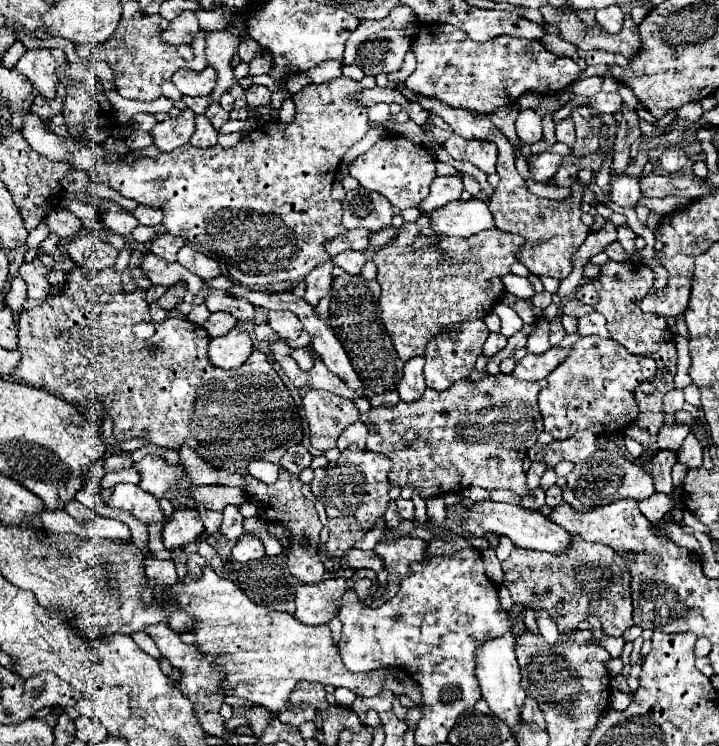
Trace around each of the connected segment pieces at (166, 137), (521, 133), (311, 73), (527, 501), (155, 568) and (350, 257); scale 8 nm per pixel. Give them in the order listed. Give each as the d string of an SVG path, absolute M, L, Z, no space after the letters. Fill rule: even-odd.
M183 110L179 116L159 122L151 130L151 134L155 138L153 144L163 152L171 152L177 146L187 144L193 132L195 132L195 124L193 124L193 114L189 110Z
M519 110L517 136L525 144L535 144L541 140L541 116L535 110Z
M335 60L321 62L321 64L317 64L315 68L309 68L309 70L305 72L305 76L307 76L311 82L315 82L315 84L329 82L329 80L341 76L341 62L335 62Z
M541 488L529 490L529 494L525 494L521 498L521 506L523 508L531 508L531 510L539 510L545 504L545 492Z
M147 558L145 566L147 566L147 578L149 579L158 580L164 585L173 585L179 580L173 559L155 560L155 558Z
M347 250L347 252L341 252L339 256L335 256L333 260L335 260L335 264L341 266L347 274L361 274L361 268L363 268L363 264L365 264L365 254Z

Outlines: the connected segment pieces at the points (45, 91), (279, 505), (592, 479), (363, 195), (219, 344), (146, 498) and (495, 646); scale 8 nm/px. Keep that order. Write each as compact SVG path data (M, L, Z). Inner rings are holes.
M31 48L19 58L15 70L27 76L33 90L51 100L55 98L57 86L61 82L57 70L67 64L67 56L59 48Z
M281 468L281 474L277 478L275 486L263 484L261 480L257 478L249 478L247 480L247 494L251 498L251 502L257 504L259 510L259 516L263 520L273 520L273 522L285 522L289 528L291 528L291 534L293 536L319 536L321 532L321 522L319 522L319 516L317 516L317 510L313 506L311 500L307 500L303 494L301 494L301 488L303 482L299 480L299 474L293 474L293 472L287 472ZM265 510L273 510L273 512L265 512Z
M611 442L605 450L591 454L591 458L575 464L573 472L567 476L567 488L579 498L581 504L587 506L605 506L621 498L633 498L639 502L655 492L651 476L639 464L633 464L627 458L619 456L615 442Z
M357 188L347 192L343 204L343 226L347 230L365 228L369 232L381 232L391 224L391 202L377 192Z
M233 328L221 338L211 338L207 348L209 362L221 370L239 368L249 358L251 352L253 344L243 328Z
M117 484L113 488L109 506L129 510L131 514L135 514L145 524L165 520L159 502L149 492L141 490L137 484Z
M505 634L505 638L497 638L493 642L487 642L485 646L481 646L481 650L477 650L477 680L481 686L481 694L487 700L493 714L499 716L509 728L515 728L521 722L521 706L527 694L521 688L521 674L519 674L515 644L511 634Z

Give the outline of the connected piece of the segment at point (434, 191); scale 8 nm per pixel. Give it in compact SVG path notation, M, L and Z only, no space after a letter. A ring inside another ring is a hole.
M437 176L431 184L431 192L425 198L425 202L419 206L419 210L423 212L431 212L437 210L441 206L445 206L445 202L453 202L459 200L463 192L463 182L457 176Z

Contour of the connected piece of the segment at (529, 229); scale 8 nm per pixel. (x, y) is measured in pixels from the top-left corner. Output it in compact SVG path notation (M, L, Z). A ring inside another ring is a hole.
M397 84L397 86L405 94L407 100L417 100L425 110L441 116L451 126L453 132L459 132L459 136L465 136L469 140L473 140L473 138L493 140L497 144L497 152L499 152L497 174L499 174L500 181L493 196L489 198L489 208L493 210L493 214L497 214L497 228L513 232L513 234L521 234L527 240L527 244L517 252L517 260L523 262L525 266L529 266L529 270L533 274L555 276L555 278L569 276L573 270L573 254L587 238L587 232L577 230L577 226L585 226L581 222L581 196L585 192L585 186L581 182L573 182L571 196L567 196L563 200L547 200L547 198L539 198L539 196L531 194L515 168L513 146L495 128L495 124L491 120L475 118L467 110L457 110L457 108L445 106L443 102L437 102L435 98L417 98L417 94L409 92L409 88L405 88L403 84Z

